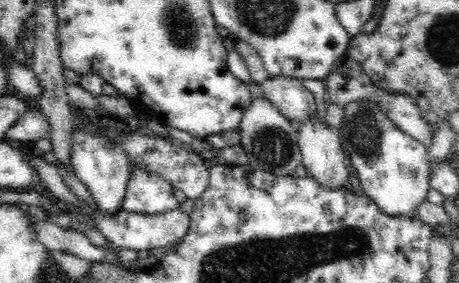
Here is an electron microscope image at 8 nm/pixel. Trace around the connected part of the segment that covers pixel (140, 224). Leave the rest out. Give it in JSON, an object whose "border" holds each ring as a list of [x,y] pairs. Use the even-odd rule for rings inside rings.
{"border":[[[87,204],[85,207],[91,212],[94,218],[96,229],[100,229],[100,233],[105,239],[112,243],[114,249],[132,249],[132,251],[142,251],[142,249],[156,249],[169,244],[177,244],[186,235],[190,225],[189,214],[186,214],[176,208],[174,211],[156,215],[144,215],[137,213],[128,213],[121,209],[115,216],[103,217],[98,216]]]}

